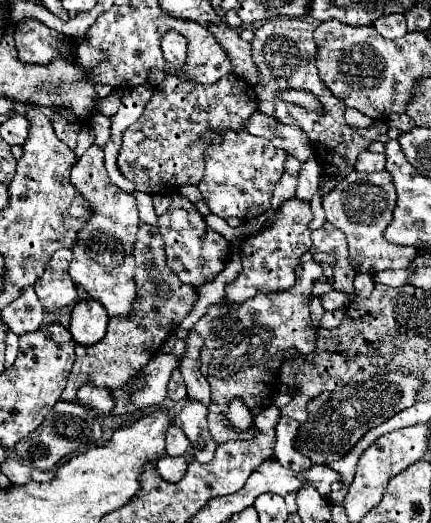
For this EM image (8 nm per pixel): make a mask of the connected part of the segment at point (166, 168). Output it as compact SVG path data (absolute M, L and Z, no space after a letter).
M168 31L162 39L161 47L166 59L166 69L164 69L167 74L166 79L154 89L154 95L144 109L144 115L124 131L122 147L118 153L118 167L122 175L128 181L132 181L138 191L144 191L148 195L170 193L184 185L198 185L204 175L204 167L206 167L204 151L210 145L222 143L222 131L230 131L230 129L244 131L252 113L258 111L258 99L252 87L234 73L224 75L218 83L208 85L208 87L192 87L176 79L176 70L186 61L187 41L184 36L175 31Z

